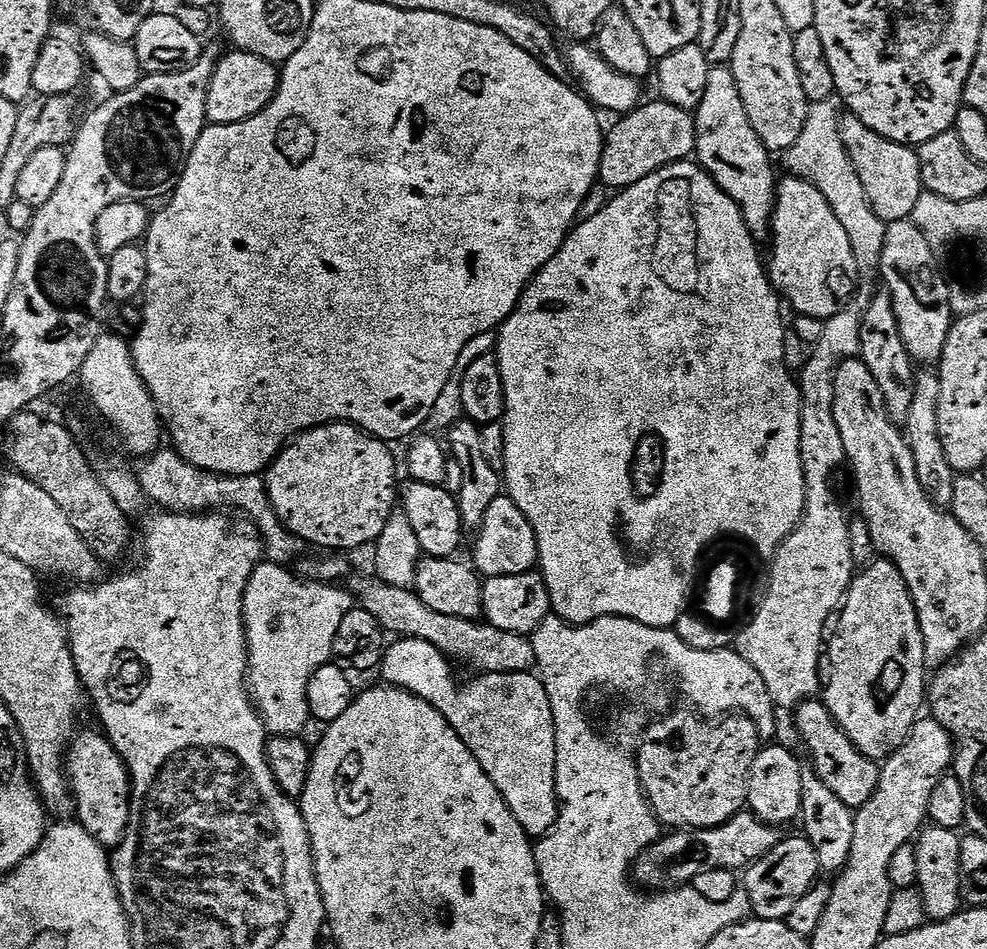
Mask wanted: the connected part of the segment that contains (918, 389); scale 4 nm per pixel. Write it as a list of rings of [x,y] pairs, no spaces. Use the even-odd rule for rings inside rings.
[[[917,371],[914,403],[910,406],[910,418],[902,428],[908,437],[910,454],[914,454],[914,470],[918,470],[918,482],[922,482],[922,490],[926,490],[930,502],[948,510],[954,502],[954,482],[958,474],[950,462],[946,462],[946,446],[942,446],[942,434],[938,434],[938,398],[942,398],[939,371]]]

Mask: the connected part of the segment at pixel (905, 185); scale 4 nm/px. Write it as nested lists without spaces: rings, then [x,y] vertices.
[[[851,114],[841,115],[840,133],[846,146],[846,154],[850,154],[850,162],[854,166],[858,178],[862,178],[862,190],[866,190],[866,198],[870,198],[870,206],[874,210],[874,214],[878,214],[878,218],[882,218],[887,225],[909,219],[922,191],[920,163],[916,148],[887,140],[882,134],[870,130],[870,126],[866,126],[866,122],[862,122],[857,116]]]

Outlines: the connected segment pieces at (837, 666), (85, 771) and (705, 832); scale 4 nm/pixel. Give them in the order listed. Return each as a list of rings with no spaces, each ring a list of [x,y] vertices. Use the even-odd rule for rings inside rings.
[[[876,558],[869,568],[859,569],[835,624],[836,633],[831,633],[826,644],[832,673],[827,673],[822,703],[863,756],[883,762],[904,745],[926,704],[924,639],[906,578],[898,574],[898,566]]]
[[[103,731],[75,733],[66,753],[66,771],[72,785],[75,819],[104,848],[115,849],[128,828],[132,781],[124,760]]]
[[[745,810],[717,828],[676,830],[668,834],[672,836],[661,835],[637,856],[634,865],[635,883],[644,890],[671,890],[691,885],[692,880],[706,870],[747,869],[748,865],[761,860],[775,844],[780,843],[780,832],[779,827],[762,822],[751,811]]]

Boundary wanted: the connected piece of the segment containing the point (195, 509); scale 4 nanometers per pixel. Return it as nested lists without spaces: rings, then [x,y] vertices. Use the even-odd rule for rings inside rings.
[[[161,446],[139,461],[140,468],[135,469],[138,482],[145,497],[157,505],[157,509],[167,512],[190,512],[203,514],[213,510],[231,510],[248,517],[250,523],[260,531],[264,541],[264,555],[273,564],[292,566],[305,555],[306,545],[293,532],[288,530],[268,497],[268,487],[263,475],[223,476],[210,470],[202,470],[182,458],[171,446]]]

